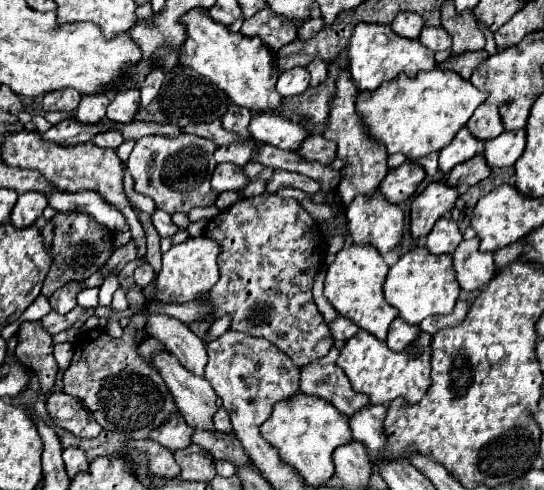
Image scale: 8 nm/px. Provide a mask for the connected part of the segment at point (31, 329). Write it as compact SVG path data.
M22 322L18 330L16 358L26 364L40 380L44 392L50 392L56 380L58 364L52 356L52 336L42 328L42 322Z

